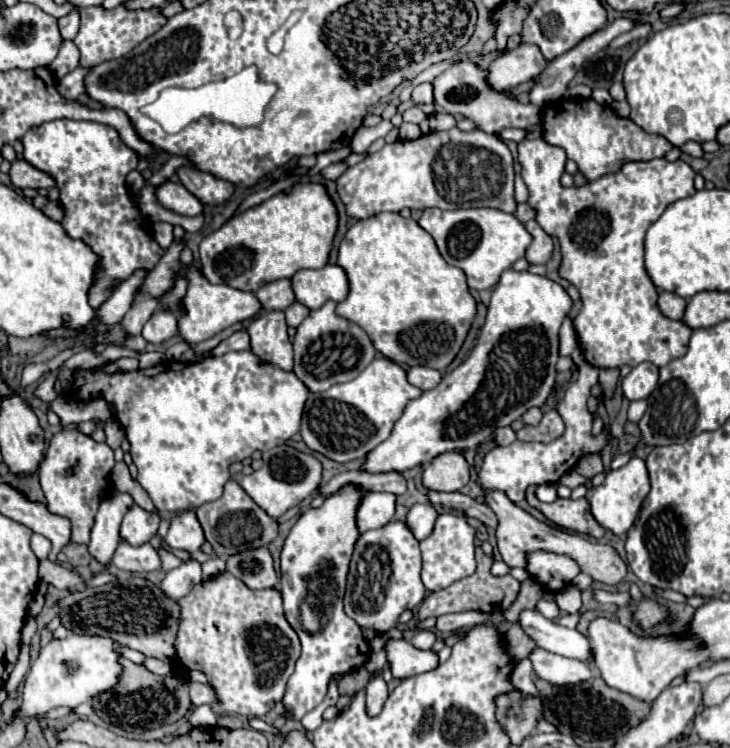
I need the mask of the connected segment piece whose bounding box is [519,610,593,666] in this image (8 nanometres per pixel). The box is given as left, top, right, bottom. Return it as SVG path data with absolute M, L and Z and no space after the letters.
M537 610L521 612L519 624L537 642L537 646L541 646L549 652L567 656L567 658L575 658L575 660L579 660L587 666L593 666L593 662L591 662L591 642L579 630L563 628L557 622L547 620Z

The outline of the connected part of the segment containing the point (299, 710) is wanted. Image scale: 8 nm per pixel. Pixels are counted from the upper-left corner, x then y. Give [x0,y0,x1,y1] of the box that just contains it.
[279,484,371,720]

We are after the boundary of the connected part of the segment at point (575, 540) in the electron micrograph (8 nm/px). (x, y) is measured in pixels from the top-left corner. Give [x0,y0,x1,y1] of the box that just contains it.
[485,492,627,586]

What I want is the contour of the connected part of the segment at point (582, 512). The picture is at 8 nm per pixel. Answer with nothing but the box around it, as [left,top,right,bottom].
[527,486,605,538]

